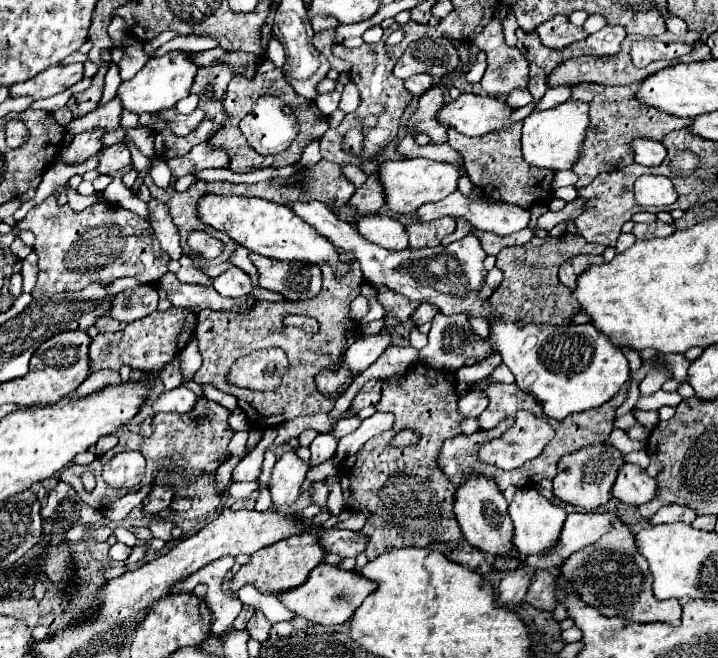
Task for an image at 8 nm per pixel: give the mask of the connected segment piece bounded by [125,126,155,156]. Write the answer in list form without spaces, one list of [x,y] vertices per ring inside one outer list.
[[[139,126],[139,128],[133,128],[133,130],[125,130],[127,138],[131,138],[145,156],[153,156],[155,154],[155,148],[153,148],[153,132],[147,130],[145,126]]]

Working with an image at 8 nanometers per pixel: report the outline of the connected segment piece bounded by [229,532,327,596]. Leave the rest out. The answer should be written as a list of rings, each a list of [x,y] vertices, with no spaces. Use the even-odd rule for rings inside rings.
[[[305,532],[305,534],[285,538],[253,554],[251,562],[241,566],[239,572],[233,574],[229,582],[229,592],[237,596],[239,588],[243,588],[245,584],[253,584],[261,594],[281,594],[283,590],[293,590],[295,586],[301,586],[307,580],[307,574],[311,574],[311,570],[319,566],[325,556],[327,552],[323,550],[323,546],[319,546],[319,538],[315,538],[315,532],[313,534]]]

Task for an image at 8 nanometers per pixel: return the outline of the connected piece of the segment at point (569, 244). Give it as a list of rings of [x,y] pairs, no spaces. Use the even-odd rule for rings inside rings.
[[[567,232],[557,238],[545,236],[545,240],[535,240],[523,246],[501,250],[497,256],[497,268],[503,270],[505,278],[491,296],[491,304],[495,312],[505,322],[515,322],[517,326],[525,326],[525,324],[567,326],[571,324],[571,316],[579,314],[579,302],[575,302],[571,290],[559,282],[557,270],[571,256],[603,254],[603,252],[605,252],[605,246],[589,244],[583,240],[583,236],[571,236]]]

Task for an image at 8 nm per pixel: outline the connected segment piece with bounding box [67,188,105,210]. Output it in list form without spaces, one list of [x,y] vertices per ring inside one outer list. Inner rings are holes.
[[[73,188],[67,190],[67,196],[69,196],[69,206],[73,210],[85,210],[87,206],[93,206],[97,202],[103,202],[103,194],[93,194],[93,196],[81,196],[79,192],[75,192]]]

